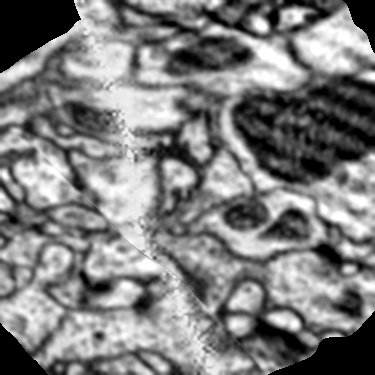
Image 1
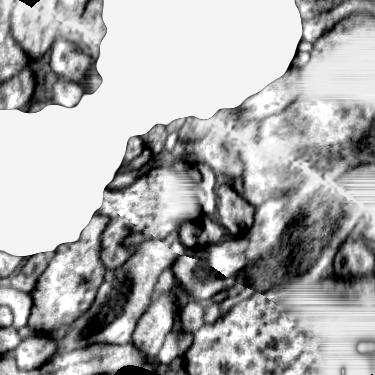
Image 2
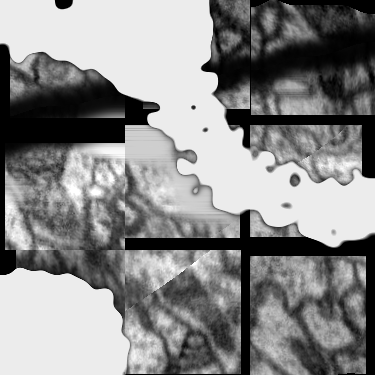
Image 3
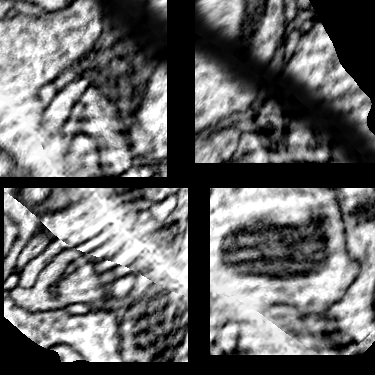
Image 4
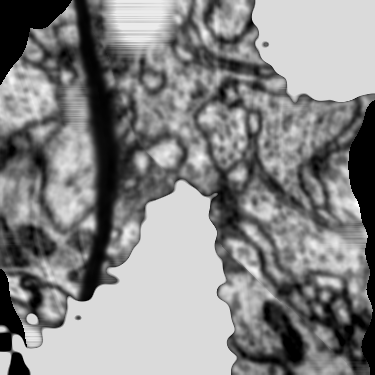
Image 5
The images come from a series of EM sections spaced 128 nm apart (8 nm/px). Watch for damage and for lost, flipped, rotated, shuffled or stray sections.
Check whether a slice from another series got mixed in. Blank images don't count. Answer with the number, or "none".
none

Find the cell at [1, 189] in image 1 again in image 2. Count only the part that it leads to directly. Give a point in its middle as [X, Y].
[0, 316]

